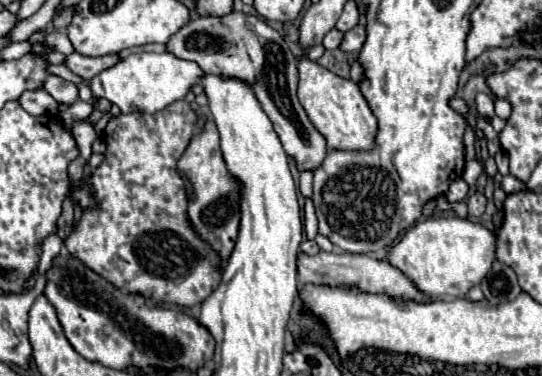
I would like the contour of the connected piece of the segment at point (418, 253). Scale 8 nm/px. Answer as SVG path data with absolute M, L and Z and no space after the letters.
M432 218L418 222L412 226L404 238L390 248L388 262L400 268L422 292L430 294L432 298L464 298L468 290L480 284L486 274L492 270L492 262L496 260L496 232L488 230L480 222L462 220L462 218Z

